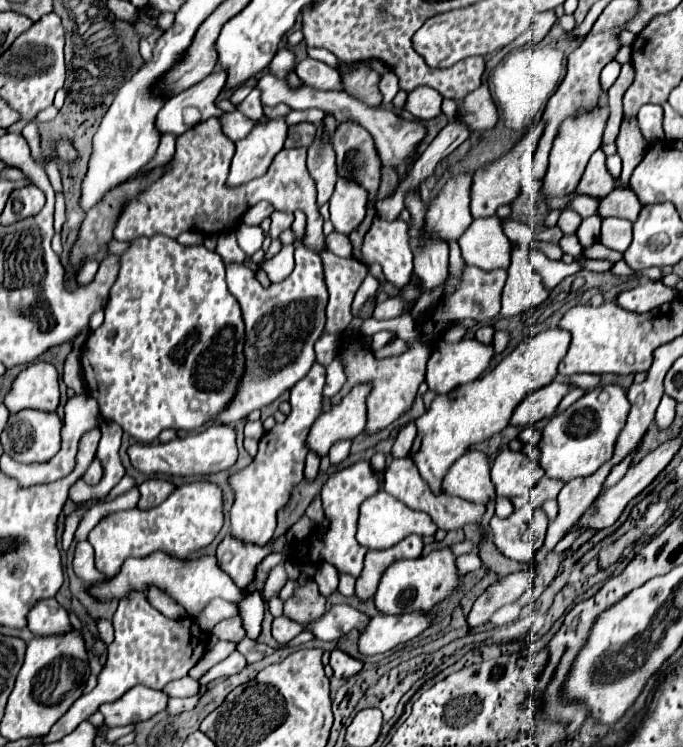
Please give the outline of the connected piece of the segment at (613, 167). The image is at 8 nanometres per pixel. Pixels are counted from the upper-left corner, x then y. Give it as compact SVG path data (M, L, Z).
M619 154L607 158L607 170L609 170L609 172L613 174L613 178L615 178L615 188L630 187L628 184L624 185L619 182L619 174L621 174L621 156L619 156Z

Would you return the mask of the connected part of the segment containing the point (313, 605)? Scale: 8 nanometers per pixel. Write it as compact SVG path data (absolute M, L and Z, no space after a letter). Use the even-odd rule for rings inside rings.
M309 582L295 590L295 594L285 602L285 616L307 626L309 622L321 618L325 612L325 598L319 594L317 584Z

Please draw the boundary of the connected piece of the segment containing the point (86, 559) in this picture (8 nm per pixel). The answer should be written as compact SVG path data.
M77 542L75 546L75 574L83 580L83 582L101 582L105 580L105 576L101 572L97 572L95 564L93 564L93 552L91 552L91 544L89 542Z

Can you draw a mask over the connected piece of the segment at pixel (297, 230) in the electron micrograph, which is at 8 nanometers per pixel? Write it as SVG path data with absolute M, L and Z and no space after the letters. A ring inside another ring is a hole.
M302 211L294 212L294 221L291 225L291 229L294 233L294 238L302 238L305 232L306 216Z

